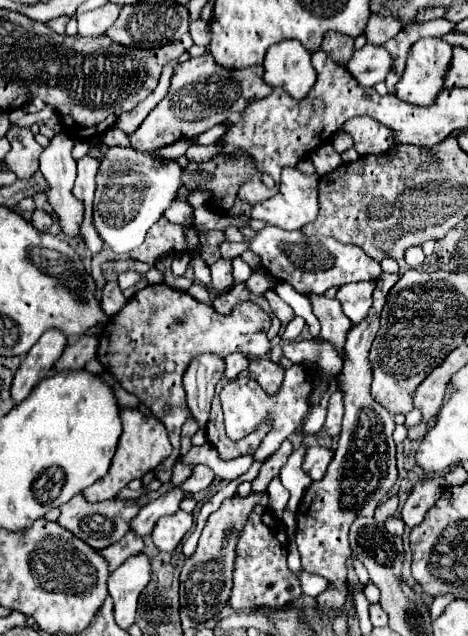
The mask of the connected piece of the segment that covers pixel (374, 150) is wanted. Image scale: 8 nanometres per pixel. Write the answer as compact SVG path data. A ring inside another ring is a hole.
M353 118L349 120L349 124L345 124L345 128L341 128L341 132L349 132L355 140L355 150L361 156L369 156L369 154L385 154L387 150L391 150L393 146L389 146L389 136L393 136L393 132L389 132L389 128L385 128L383 124L377 124L377 120L373 118Z

